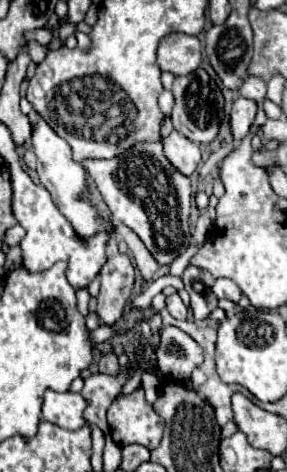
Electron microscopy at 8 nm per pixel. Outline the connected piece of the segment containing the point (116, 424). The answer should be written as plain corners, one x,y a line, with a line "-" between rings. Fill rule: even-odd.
137,389
135,393
131,393
127,397
117,397
107,411
107,421
109,421
109,427
111,427
111,437
117,445
139,443
139,445
147,447
149,451
153,451
159,445
161,435
163,435
163,419
145,401
143,389

